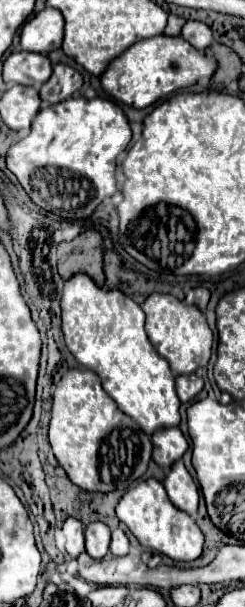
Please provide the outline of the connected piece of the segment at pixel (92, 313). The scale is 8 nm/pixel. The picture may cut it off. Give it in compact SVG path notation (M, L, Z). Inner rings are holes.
M78 273L66 281L62 293L62 331L70 353L80 365L94 371L102 379L104 391L116 401L118 409L130 415L148 435L160 429L180 425L180 399L174 389L174 375L168 363L158 355L158 351L148 341L144 331L144 311L138 303L126 297L122 291L100 289L88 275Z

